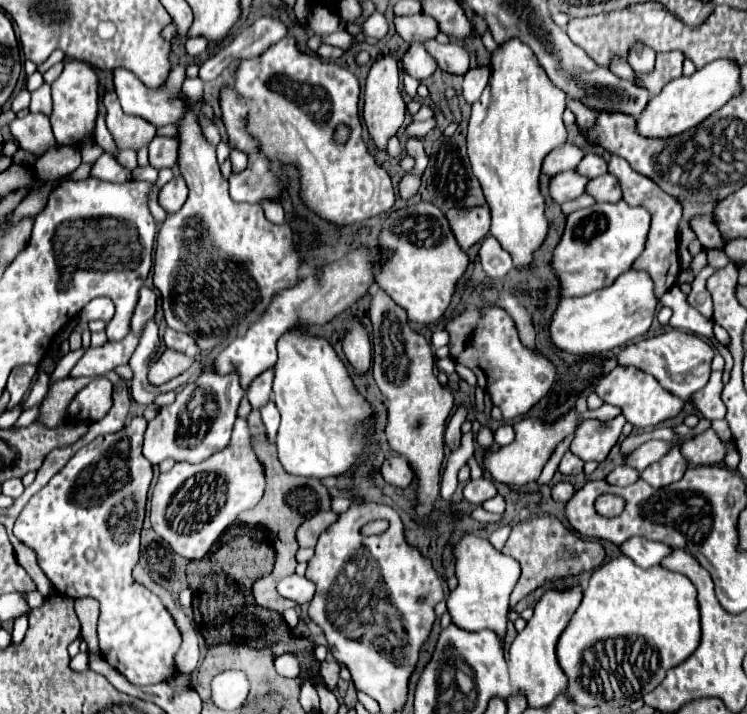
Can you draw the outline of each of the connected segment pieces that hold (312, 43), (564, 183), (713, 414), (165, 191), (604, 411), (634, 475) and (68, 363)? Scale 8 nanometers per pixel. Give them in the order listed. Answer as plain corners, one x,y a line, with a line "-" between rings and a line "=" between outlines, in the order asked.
316,2
312,6
312,14
310,14
310,28
312,28
314,36
308,40
308,48
318,50
318,46
322,44
322,38
340,30
342,26
344,26
344,22
342,22
338,12
334,12
328,6
322,6
322,4
=
576,170
560,172
548,184
550,198
556,200
558,204
562,204
566,200
572,200
572,198
578,198
580,194
584,194
584,184
586,182
588,182
588,178
576,174
=
712,371
710,382
690,398
694,408
698,408
704,418
714,420
714,418
724,418
726,416
726,406
724,406
722,398
720,398
722,388
724,388
722,371
=
172,178
168,184
162,186
158,202
166,212
176,212
182,208
186,198
188,198
188,188
184,184
184,178
=
604,404
604,406
600,406
598,410
588,410
588,412
580,414
580,416
578,416
578,420
584,420
584,418
610,420
610,418
614,418
614,416
618,416
618,414
620,414
620,410
618,410
618,408
614,408
614,406
610,406
610,404
=
624,466
614,468
606,476
606,482
612,486
628,486
628,484
634,484
636,480
638,480
638,472
634,468
624,468
=
81,348
76,351
70,351
66,354
56,365
53,373
49,378
49,385
55,381
66,378
71,372
72,368
76,365
76,362
83,356
85,348

